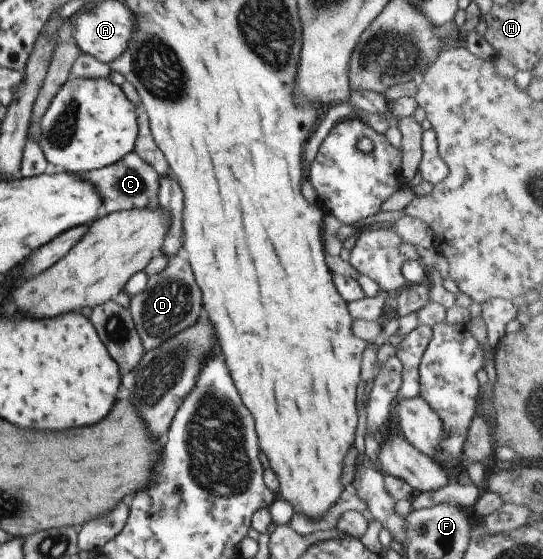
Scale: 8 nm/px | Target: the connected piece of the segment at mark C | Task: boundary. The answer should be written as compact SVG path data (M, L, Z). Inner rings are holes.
M134 151L129 152L129 154L126 154L121 160L115 161L113 164L88 172L73 173L72 175L79 176L81 180L91 184L99 192L101 206L105 208L107 214L131 210L131 208L137 208L137 210L145 208L149 204L149 200L155 198L160 178L157 172L144 160L141 160Z

